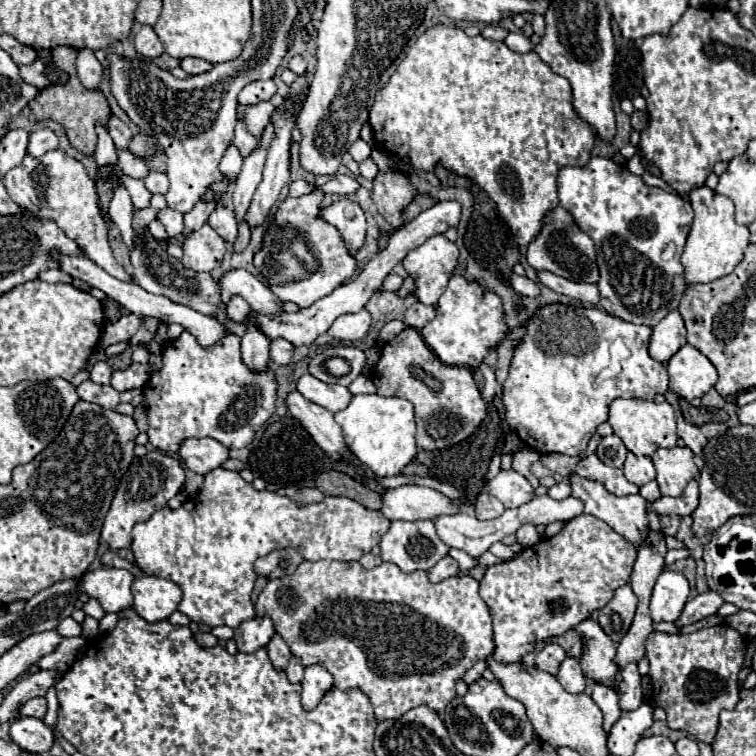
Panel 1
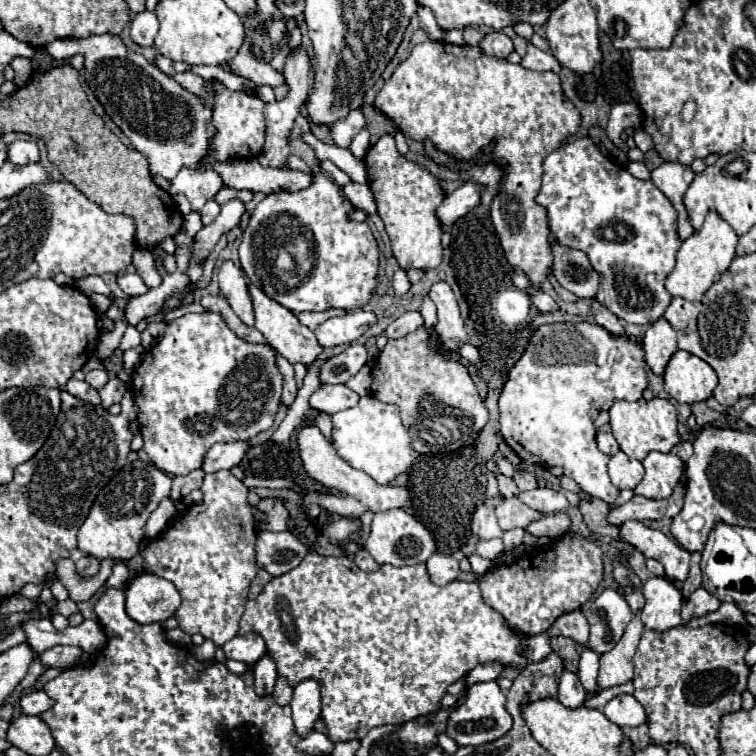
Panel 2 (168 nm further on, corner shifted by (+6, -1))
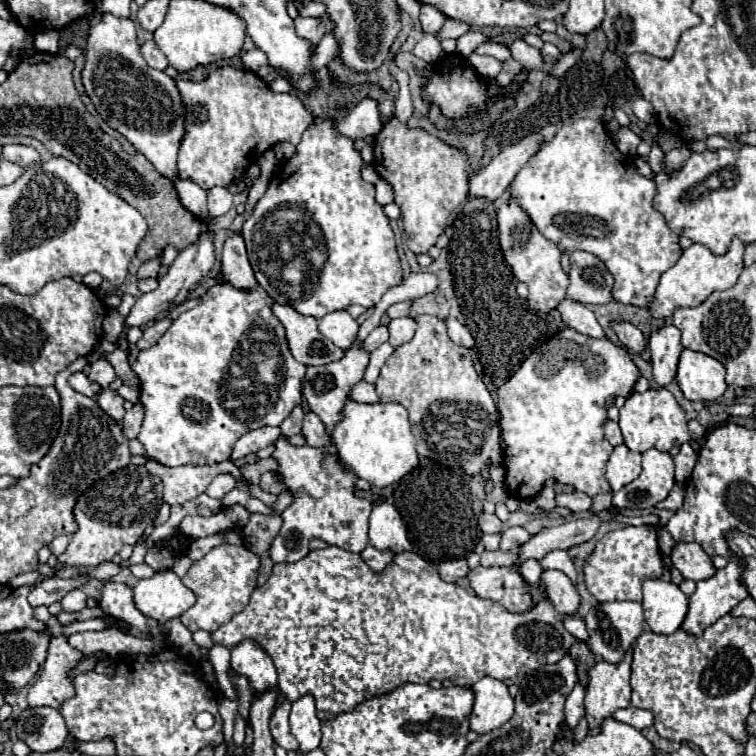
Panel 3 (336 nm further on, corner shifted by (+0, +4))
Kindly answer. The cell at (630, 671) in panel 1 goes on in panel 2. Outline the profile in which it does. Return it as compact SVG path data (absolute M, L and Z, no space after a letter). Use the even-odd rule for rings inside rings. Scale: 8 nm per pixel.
M631 694L615 696L605 704L603 714L621 728L635 728L645 724L645 710Z

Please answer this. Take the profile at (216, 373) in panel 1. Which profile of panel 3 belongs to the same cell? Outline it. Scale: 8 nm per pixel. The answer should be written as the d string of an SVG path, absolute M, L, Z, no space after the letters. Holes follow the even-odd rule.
M217 283L203 295L201 305L181 313L173 321L173 325L165 331L165 335L157 341L157 345L153 345L145 351L139 351L139 357L131 365L131 369L139 375L139 381L141 381L139 391L141 391L141 405L145 409L145 421L143 421L143 427L141 427L141 433L139 433L137 439L143 443L149 457L153 457L155 461L159 461L161 465L167 465L167 467L213 465L213 463L219 463L219 461L227 461L229 455L231 455L233 443L241 435L245 435L247 431L253 431L253 429L267 427L267 425L269 427L281 425L283 419L291 413L291 409L297 403L301 403L301 381L303 381L303 375L305 375L305 367L293 359L293 355L287 347L287 341L285 341L285 331L283 331L281 323L277 321L277 317L273 315L271 305L273 305L273 301L271 301L271 297L267 297L263 287L257 287L253 291L239 291L229 283Z

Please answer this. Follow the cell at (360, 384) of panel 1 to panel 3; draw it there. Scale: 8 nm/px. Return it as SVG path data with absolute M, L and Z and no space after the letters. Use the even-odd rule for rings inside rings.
M383 343L383 345L379 345L379 347L369 355L369 363L367 363L367 369L365 369L365 375L363 375L363 379L365 379L367 383L375 383L375 381L377 381L379 371L381 371L383 363L391 357L391 353L393 353L393 345L391 345L391 343Z

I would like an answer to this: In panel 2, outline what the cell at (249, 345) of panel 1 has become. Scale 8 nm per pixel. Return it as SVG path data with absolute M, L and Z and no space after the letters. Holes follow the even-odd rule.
M225 260L219 266L219 288L221 294L227 298L229 306L233 312L247 324L253 326L253 304L251 304L251 294L247 288L247 278L239 266L235 266L231 260Z

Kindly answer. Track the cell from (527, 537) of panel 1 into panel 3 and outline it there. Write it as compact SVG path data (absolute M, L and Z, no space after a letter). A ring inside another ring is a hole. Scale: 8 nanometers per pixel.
M509 527L501 533L501 549L515 549L525 543L531 535L523 527Z

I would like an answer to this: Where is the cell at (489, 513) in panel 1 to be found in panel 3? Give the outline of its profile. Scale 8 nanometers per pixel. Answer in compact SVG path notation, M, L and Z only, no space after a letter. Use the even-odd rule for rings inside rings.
M481 513L481 517L479 517L479 529L483 533L501 533L503 531L503 523L493 513Z

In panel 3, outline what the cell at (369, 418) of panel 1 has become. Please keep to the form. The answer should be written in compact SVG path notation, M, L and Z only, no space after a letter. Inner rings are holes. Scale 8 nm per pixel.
M349 401L343 407L343 419L335 425L333 429L333 443L337 445L339 451L339 459L351 467L351 471L369 481L375 487L387 487L395 481L399 481L405 473L409 473L411 469L417 467L417 449L415 449L415 437L411 433L411 425L409 425L409 417L407 417L407 409L399 403L355 403Z

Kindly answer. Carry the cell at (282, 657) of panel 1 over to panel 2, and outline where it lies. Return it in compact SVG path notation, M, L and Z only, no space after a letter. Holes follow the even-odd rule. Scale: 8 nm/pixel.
M265 654L255 666L253 666L253 676L255 676L255 692L257 696L269 696L273 692L273 686L277 682L277 668L273 658Z

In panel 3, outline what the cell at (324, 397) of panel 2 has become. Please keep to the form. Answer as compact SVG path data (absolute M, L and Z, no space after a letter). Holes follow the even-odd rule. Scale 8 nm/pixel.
M359 381L357 385L351 387L351 399L357 403L377 403L379 397L375 393L375 385Z

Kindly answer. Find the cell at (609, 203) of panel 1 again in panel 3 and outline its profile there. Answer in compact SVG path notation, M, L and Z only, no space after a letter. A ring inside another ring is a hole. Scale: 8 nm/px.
M579 119L571 125L565 125L553 137L553 141L535 153L535 157L531 157L531 161L519 171L511 183L511 197L527 211L535 227L549 241L557 243L561 251L571 253L583 249L599 257L615 279L611 291L613 299L623 305L651 305L659 277L671 269L683 253L679 235L671 233L671 227L667 221L663 221L663 213L653 207L655 181L637 173L633 159L619 153L603 123L597 119Z

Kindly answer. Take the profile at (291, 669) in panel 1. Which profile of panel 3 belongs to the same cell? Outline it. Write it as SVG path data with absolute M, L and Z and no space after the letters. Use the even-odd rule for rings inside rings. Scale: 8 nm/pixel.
M283 699L283 703L275 709L275 713L271 717L271 735L283 749L297 751L299 743L295 741L295 737L289 731L289 711L291 711L291 701Z

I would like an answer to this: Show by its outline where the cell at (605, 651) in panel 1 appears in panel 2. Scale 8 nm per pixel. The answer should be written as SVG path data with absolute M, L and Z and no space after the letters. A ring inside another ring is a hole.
M581 610L561 614L553 622L553 630L557 630L567 638L573 638L577 644L587 644L589 640L589 624L585 622L585 616L581 614Z

